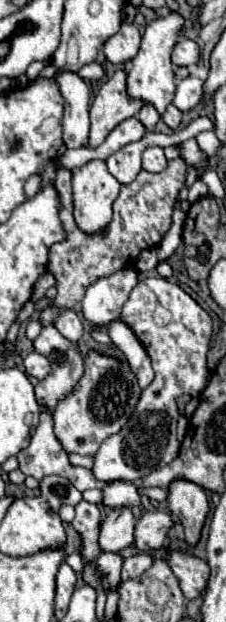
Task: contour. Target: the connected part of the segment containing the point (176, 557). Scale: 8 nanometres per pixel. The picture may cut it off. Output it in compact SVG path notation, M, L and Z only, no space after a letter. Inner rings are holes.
M166 549L166 561L174 571L176 579L180 581L184 597L196 599L204 591L204 585L208 583L208 573L210 573L208 563L180 549Z

